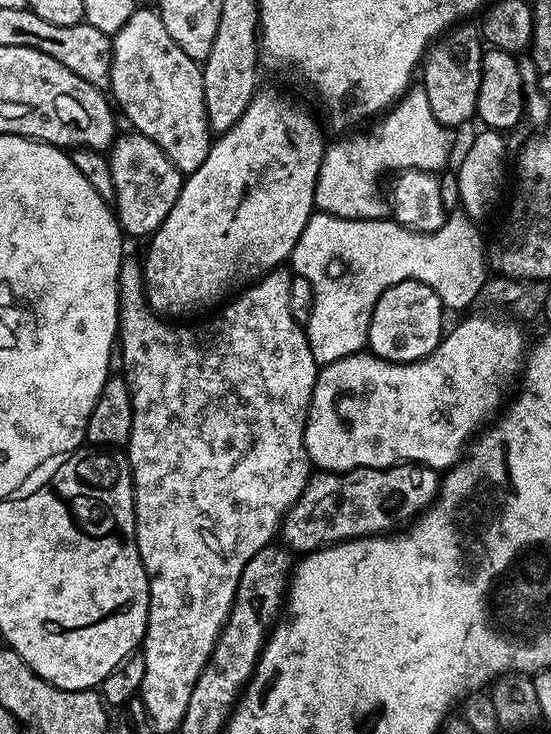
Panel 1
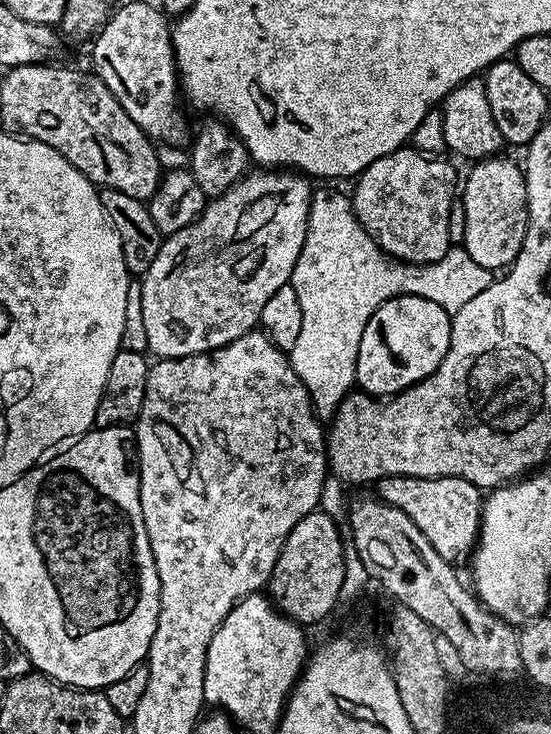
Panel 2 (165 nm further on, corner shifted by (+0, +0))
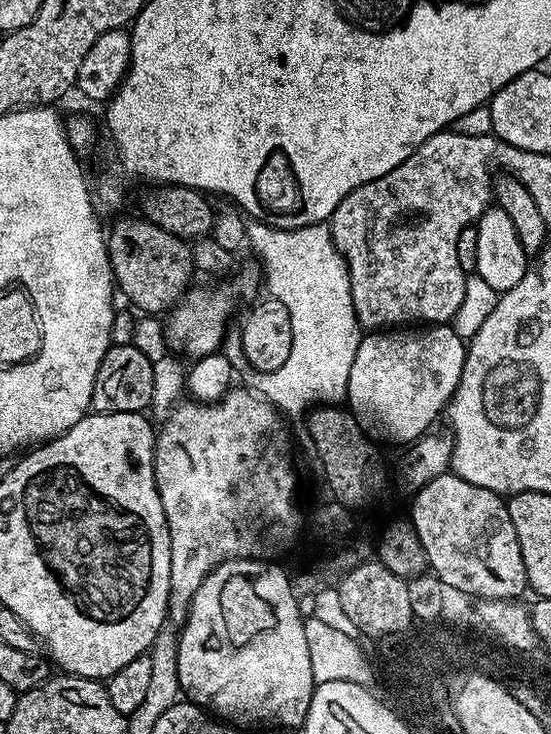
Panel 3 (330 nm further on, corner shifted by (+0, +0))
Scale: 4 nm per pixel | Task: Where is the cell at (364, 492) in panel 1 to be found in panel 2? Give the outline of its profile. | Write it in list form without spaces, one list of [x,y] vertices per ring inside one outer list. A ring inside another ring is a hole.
[[[384,476],[378,482],[379,499],[385,504],[402,510],[426,534],[426,542],[442,554],[446,563],[453,566],[459,565],[459,560],[467,561],[476,547],[476,537],[480,534],[480,509],[482,507],[481,489],[475,488],[466,478],[454,478],[453,476]]]

